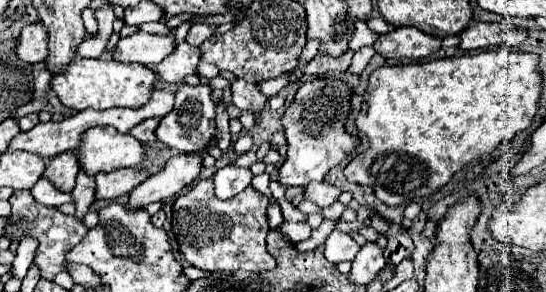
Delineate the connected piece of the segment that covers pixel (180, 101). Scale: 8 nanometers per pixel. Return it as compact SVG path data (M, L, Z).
M183 86L175 94L175 108L171 114L167 114L159 128L155 130L155 136L169 148L175 148L179 152L195 152L203 150L211 136L215 134L215 104L211 100L209 86Z

